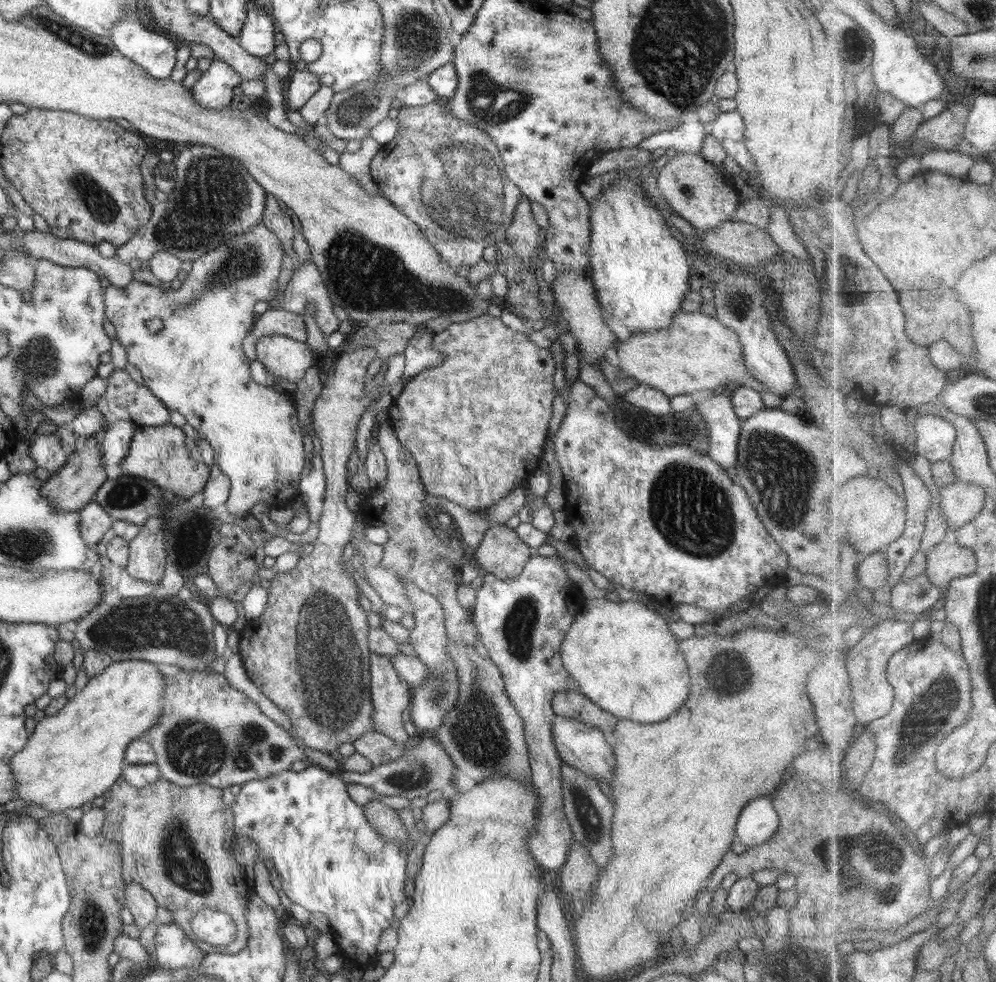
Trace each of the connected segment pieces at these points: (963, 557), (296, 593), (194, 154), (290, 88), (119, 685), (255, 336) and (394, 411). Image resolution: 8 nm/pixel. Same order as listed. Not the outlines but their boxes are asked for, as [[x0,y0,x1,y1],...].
[[927,544,979,591],[239,346,391,755],[115,145,267,265],[285,70,322,110],[13,660,165,814],[244,309,306,360],[387,314,557,512]]

